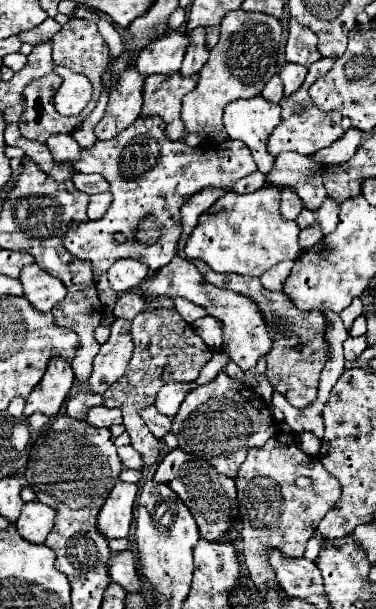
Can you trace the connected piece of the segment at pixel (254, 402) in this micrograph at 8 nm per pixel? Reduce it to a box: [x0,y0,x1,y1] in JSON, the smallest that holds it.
[172,371,276,477]

